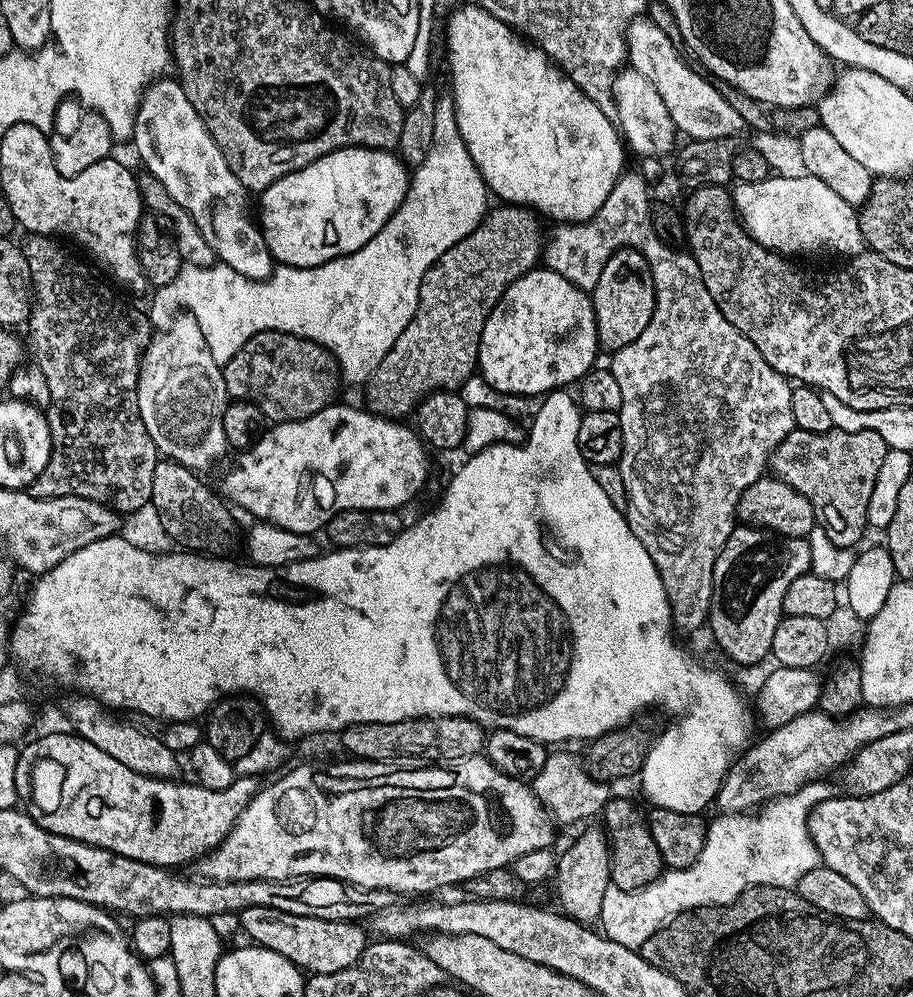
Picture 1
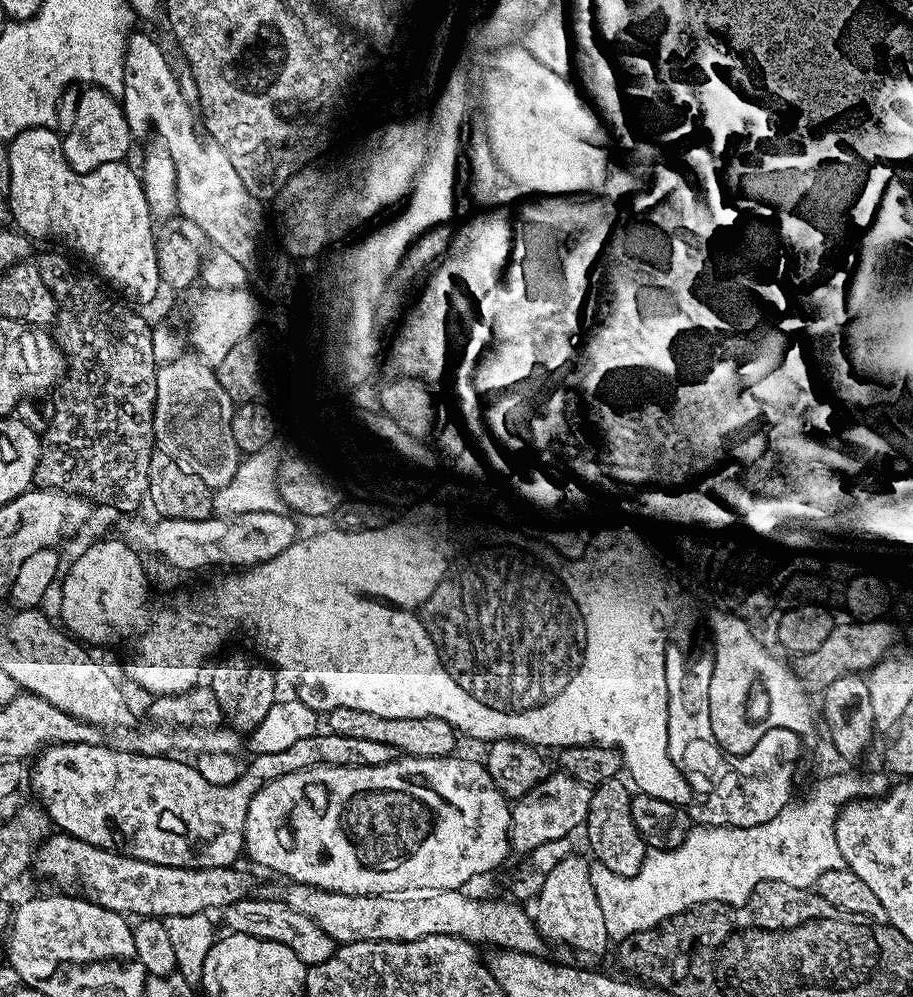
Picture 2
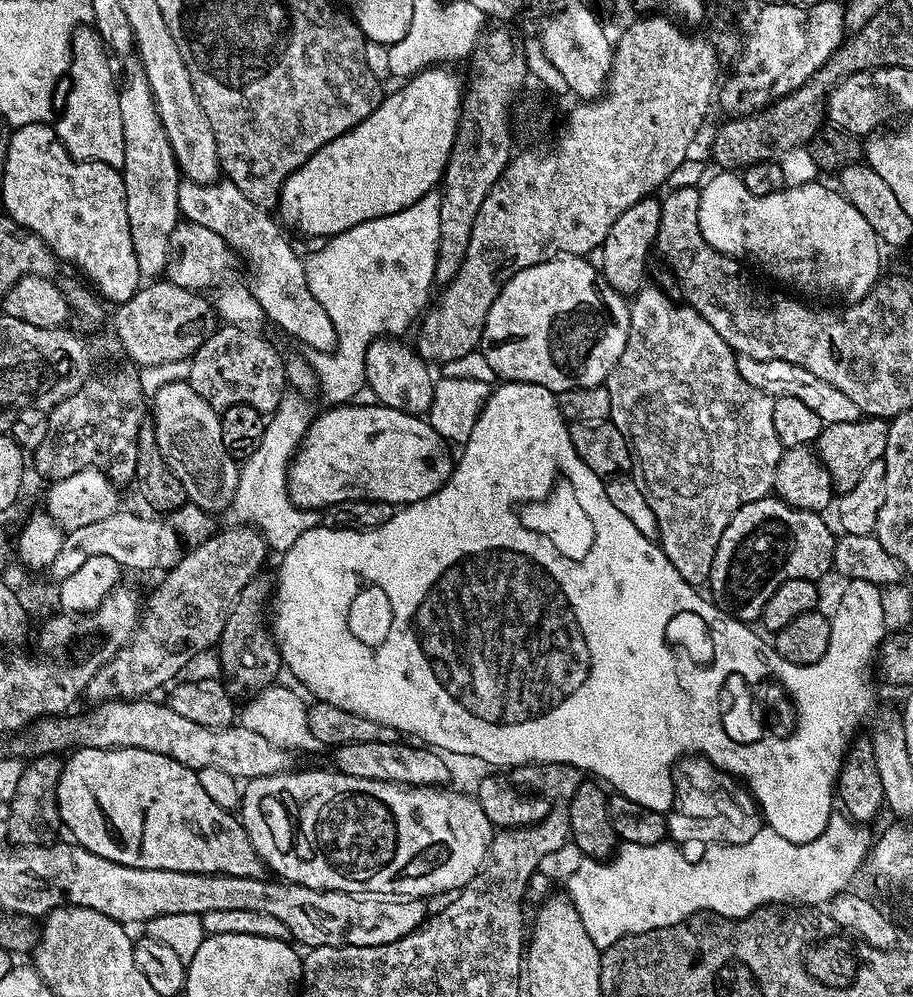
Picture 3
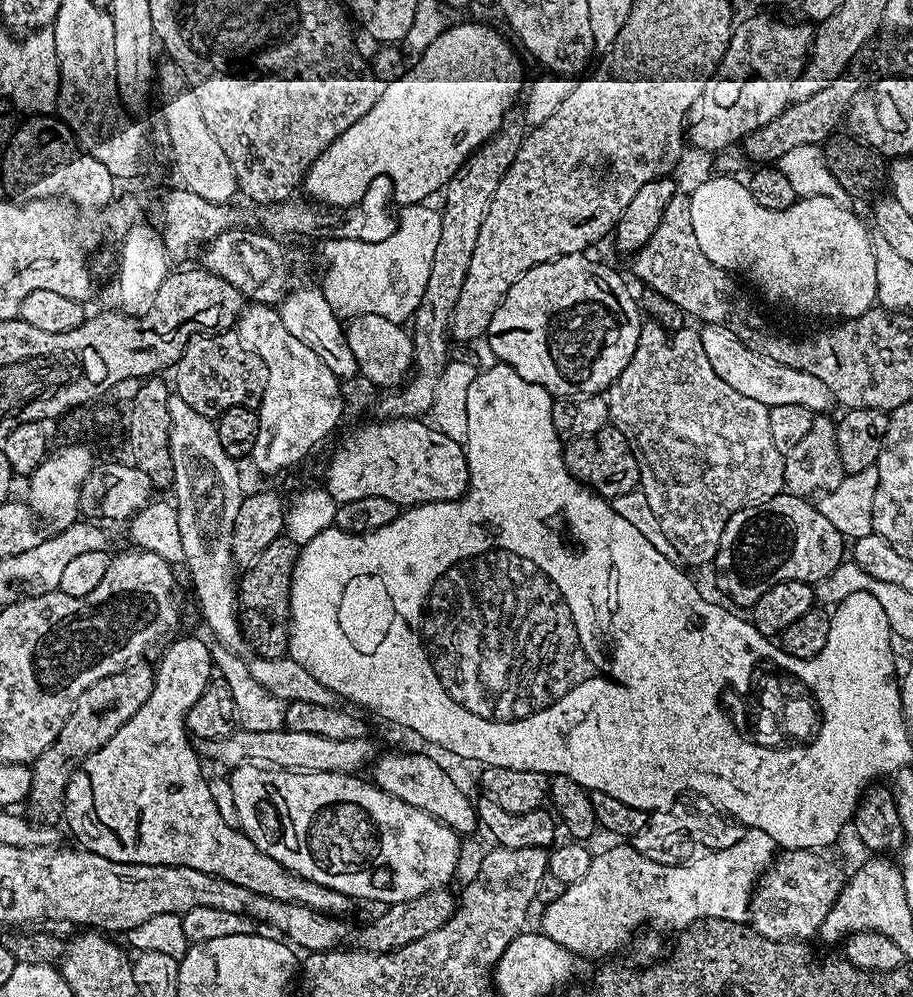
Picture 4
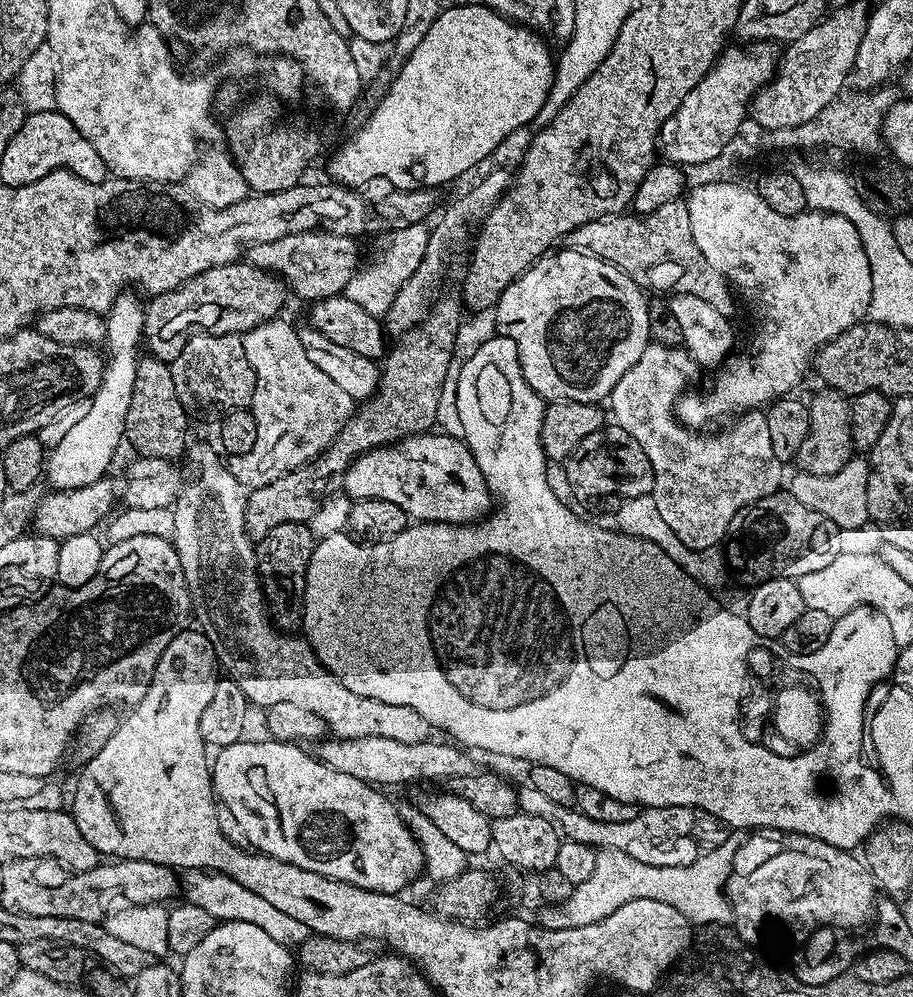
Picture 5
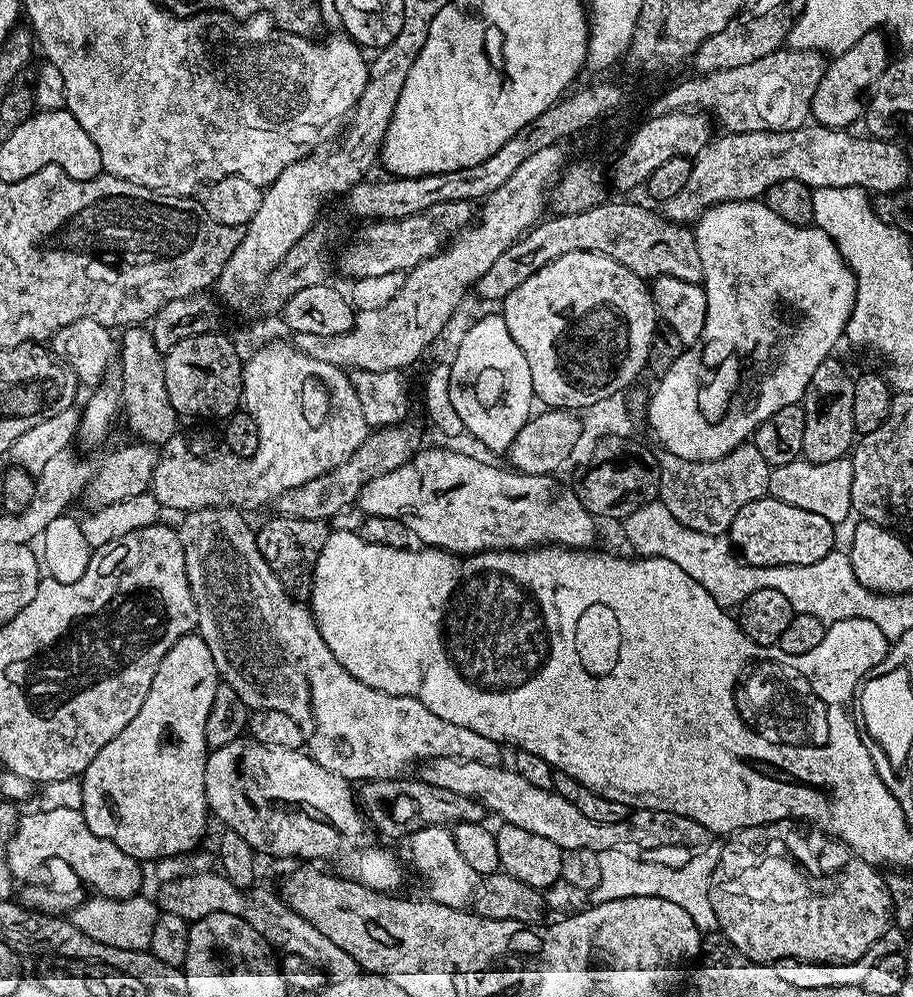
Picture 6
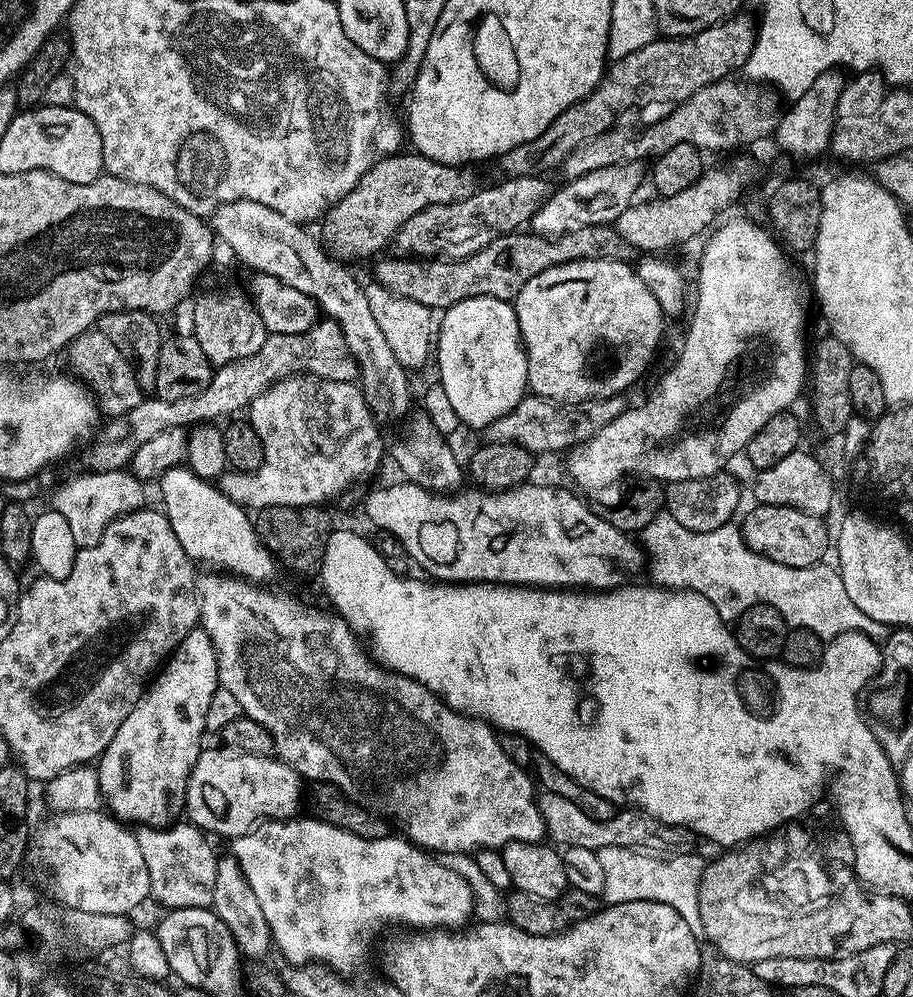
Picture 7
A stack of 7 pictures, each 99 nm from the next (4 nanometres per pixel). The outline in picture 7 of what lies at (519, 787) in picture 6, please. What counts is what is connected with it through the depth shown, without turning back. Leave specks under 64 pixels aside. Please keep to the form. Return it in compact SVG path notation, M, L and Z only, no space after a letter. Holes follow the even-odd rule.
M546 791L539 793L538 803L540 812L544 816L544 831L547 839L564 848L586 846L598 849L618 846L619 848L634 848L643 853L665 858L695 853L698 848L698 837L695 832L677 824L667 824L658 818L646 815L645 812L620 810L614 818L595 820L590 818L590 814L578 810L574 802L566 798L558 798L558 794L550 794Z

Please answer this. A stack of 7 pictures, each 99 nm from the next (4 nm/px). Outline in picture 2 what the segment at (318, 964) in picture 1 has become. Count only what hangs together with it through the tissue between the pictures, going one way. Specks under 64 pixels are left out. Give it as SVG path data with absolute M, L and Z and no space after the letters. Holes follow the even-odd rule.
M256 899L239 900L222 910L224 924L228 927L225 929L229 933L237 932L270 942L282 942L282 946L290 946L290 950L294 950L294 954L298 954L300 961L309 966L326 962L326 958L330 958L336 951L338 945L335 940L330 939L314 921L306 918L306 914L298 914L288 907L283 899Z

